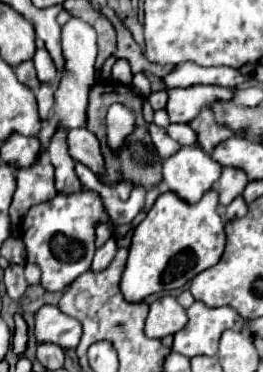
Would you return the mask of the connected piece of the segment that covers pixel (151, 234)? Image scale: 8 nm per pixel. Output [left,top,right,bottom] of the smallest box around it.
[121,189,223,303]

